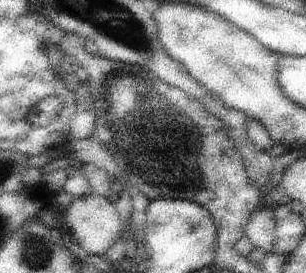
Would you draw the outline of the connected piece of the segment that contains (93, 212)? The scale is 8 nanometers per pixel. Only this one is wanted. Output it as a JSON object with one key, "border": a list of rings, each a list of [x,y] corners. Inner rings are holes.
{"border":[[[93,192],[86,196],[79,196],[65,212],[65,220],[69,225],[69,242],[76,242],[80,248],[90,255],[102,256],[114,246],[121,237],[123,224],[116,210],[115,204],[110,203],[107,197]]]}

